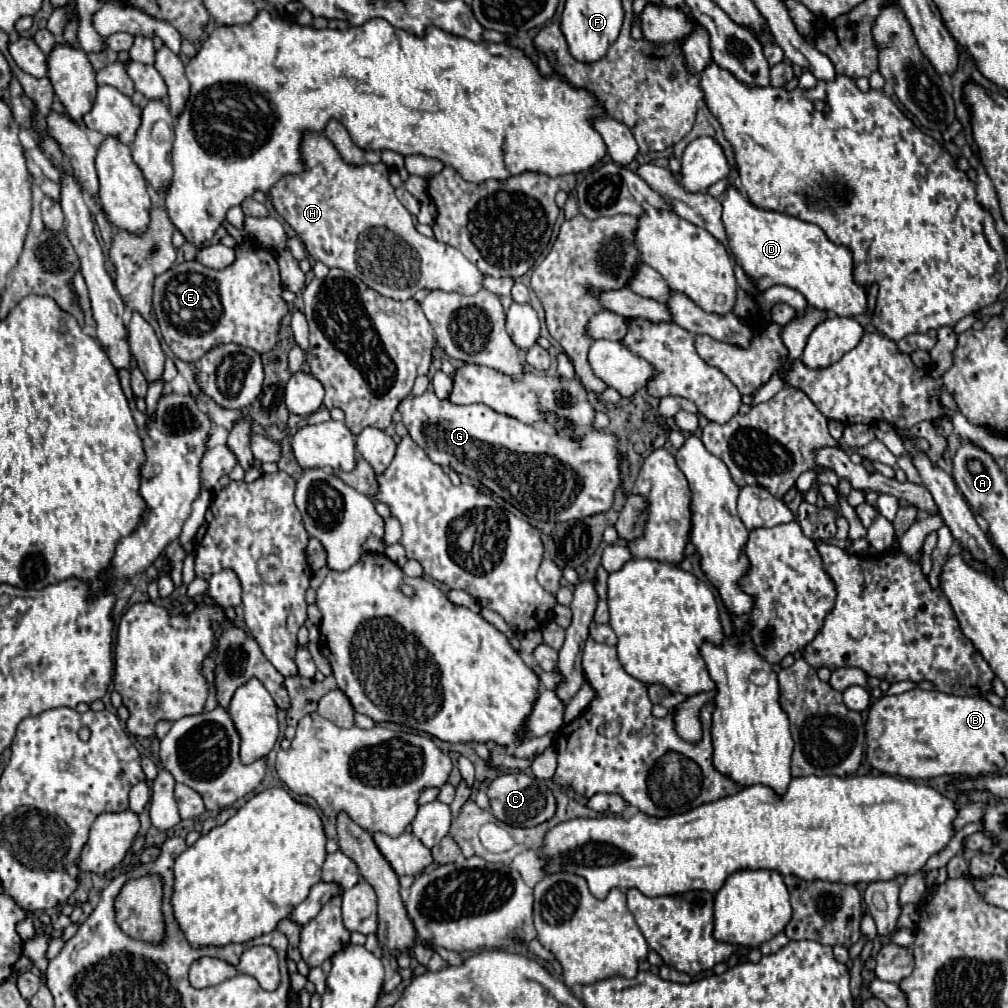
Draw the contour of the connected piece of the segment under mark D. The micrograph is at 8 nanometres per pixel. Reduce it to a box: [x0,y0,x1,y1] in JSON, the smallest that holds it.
[722,187,866,317]

